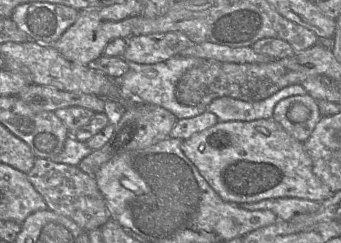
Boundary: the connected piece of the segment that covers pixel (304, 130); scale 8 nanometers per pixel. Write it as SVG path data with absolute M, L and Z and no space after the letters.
M307 93L279 101L272 118L293 138L303 143L309 138L322 116L317 100Z

